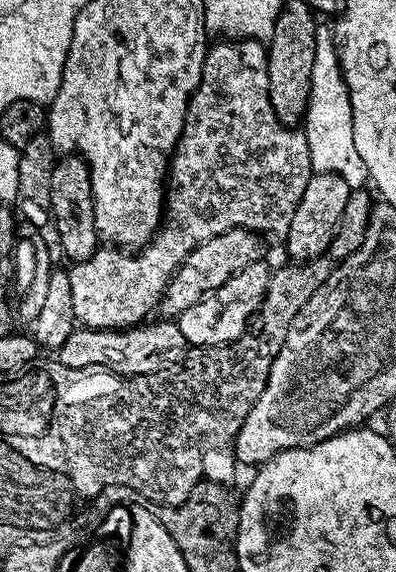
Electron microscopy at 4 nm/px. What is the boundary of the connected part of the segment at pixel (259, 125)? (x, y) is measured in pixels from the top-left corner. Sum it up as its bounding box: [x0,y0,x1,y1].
[68,39,312,329]

